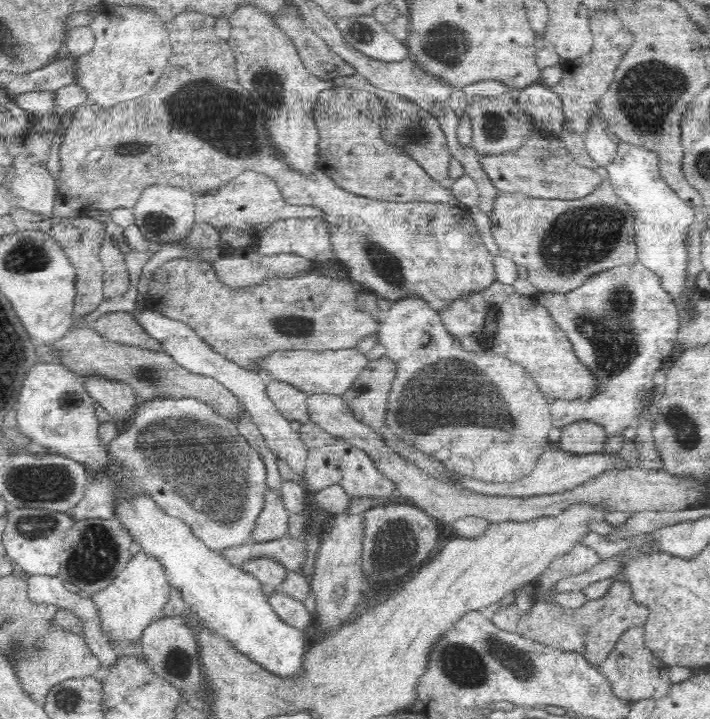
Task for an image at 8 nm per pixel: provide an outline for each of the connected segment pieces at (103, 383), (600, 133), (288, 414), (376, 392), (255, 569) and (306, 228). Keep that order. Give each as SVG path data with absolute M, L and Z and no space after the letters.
M91 374L83 376L88 395L108 412L110 419L128 420L136 413L138 397L128 383L108 380Z
M600 113L592 116L592 120L588 124L588 132L584 132L582 137L587 153L598 167L605 167L612 162L617 153L617 144L610 139L609 133L606 131L606 124Z
M271 381L265 388L276 411L286 420L297 420L300 423L310 422L308 413L309 393L302 392L290 384Z
M385 355L371 360L356 382L342 395L356 420L375 430L386 424L388 398L396 378L396 366Z
M256 557L245 560L240 567L262 583L262 591L266 596L278 592L282 581L286 578L287 568L272 557Z
M322 217L275 220L265 231L259 233L256 252L262 256L297 254L313 263L317 262L317 264L340 262L330 247L330 229Z

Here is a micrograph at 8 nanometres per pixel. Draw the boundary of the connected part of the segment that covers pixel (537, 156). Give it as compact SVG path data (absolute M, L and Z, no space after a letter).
M536 124L520 148L504 154L481 155L479 161L492 185L502 194L521 192L532 198L576 200L588 196L603 182L595 169L576 163L557 134L542 130Z

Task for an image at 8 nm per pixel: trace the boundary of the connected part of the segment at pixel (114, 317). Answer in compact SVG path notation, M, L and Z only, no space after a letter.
M108 312L90 324L90 327L112 342L120 342L126 346L136 346L154 352L163 350L163 344L148 336L130 312Z

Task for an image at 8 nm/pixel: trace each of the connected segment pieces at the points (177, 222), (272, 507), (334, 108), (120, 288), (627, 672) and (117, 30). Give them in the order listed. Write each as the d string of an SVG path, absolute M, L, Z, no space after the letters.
M148 186L142 198L134 204L132 211L135 216L134 224L140 232L150 241L165 244L182 240L192 230L195 218L195 195L176 186Z
M269 488L264 495L264 508L255 520L251 532L252 542L268 542L286 537L289 529L289 512L280 493Z
M328 88L328 90L324 90L320 92L317 97L318 102L316 102L316 118L312 118L314 122L311 124L318 124L318 136L320 136L320 140L318 140L318 152L320 152L320 164L318 164L319 168L324 175L328 178L332 178L334 184L338 188L342 188L342 190L347 190L352 194L357 194L358 196L365 196L366 198L371 198L372 200L386 200L388 202L448 202L448 203L457 203L456 198L449 189L445 189L438 182L434 181L431 176L414 160L411 156L404 154L398 146L394 148L394 146L390 146L390 144L386 144L384 140L382 140L382 136L380 136L381 128L382 128L382 114L385 112L385 105L381 102L381 100L370 92L366 91L356 91L351 88Z
M106 237L99 250L103 264L103 295L106 299L124 294L129 288L129 272L124 260L125 247L114 244L115 240Z
M645 625L627 628L620 635L610 655L598 665L600 673L610 681L616 697L620 697L622 700L635 702L652 698L657 701L666 696L669 686L672 684L668 676L670 667L662 659L654 657L651 650L646 647L644 628Z
M102 2L90 10L88 28L94 34L94 48L77 57L76 81L100 107L111 107L144 96L160 80L165 71L171 44L164 32L164 22L149 8L106 4Z

